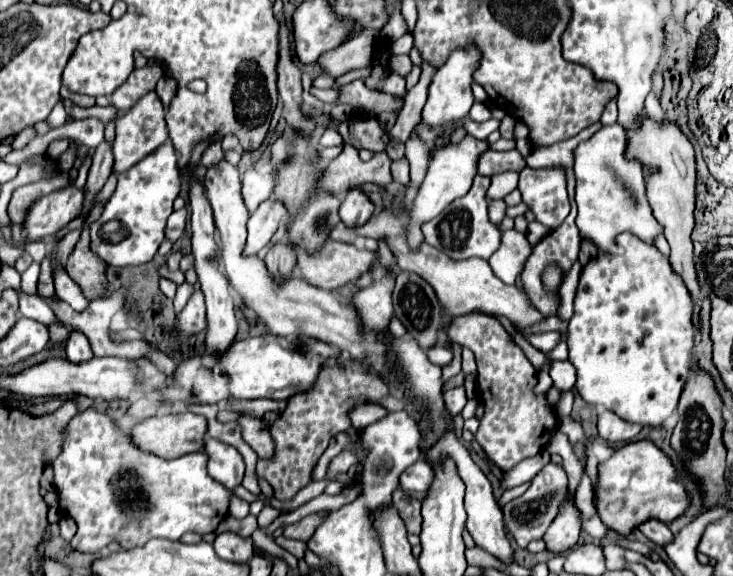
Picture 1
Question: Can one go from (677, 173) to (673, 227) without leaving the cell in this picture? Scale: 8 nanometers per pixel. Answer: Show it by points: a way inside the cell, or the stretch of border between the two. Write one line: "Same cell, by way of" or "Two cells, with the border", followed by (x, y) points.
Same cell, by way of (671, 199)

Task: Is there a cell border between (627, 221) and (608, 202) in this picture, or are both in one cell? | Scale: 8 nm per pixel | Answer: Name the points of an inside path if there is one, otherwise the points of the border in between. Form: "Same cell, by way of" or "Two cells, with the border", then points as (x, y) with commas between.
Same cell, by way of (621, 209)

